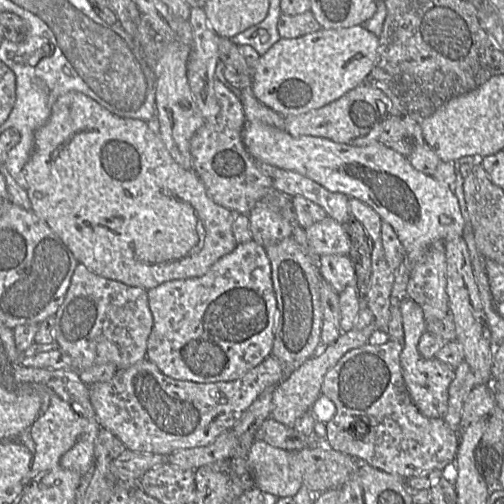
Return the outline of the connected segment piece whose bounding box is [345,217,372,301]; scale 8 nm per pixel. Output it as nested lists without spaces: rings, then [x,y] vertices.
[[[353,217],[345,227],[351,242],[348,257],[355,269],[354,285],[360,301],[360,298],[366,298],[372,273],[370,239],[363,225]]]

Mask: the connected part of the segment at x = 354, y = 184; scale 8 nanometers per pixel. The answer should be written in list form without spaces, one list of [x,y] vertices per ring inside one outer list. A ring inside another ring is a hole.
[[[246,121],[244,128],[243,128],[243,142],[248,152],[253,156],[253,158],[256,161],[261,161],[261,162],[264,162],[272,166],[276,166],[276,167],[288,170],[288,171],[297,172],[317,182],[318,184],[325,187],[327,190],[331,192],[343,193],[349,198],[356,198],[362,201],[363,203],[367,204],[368,206],[370,206],[373,210],[377,212],[381,220],[383,222],[388,223],[393,228],[395,233],[397,234],[403,246],[404,252],[405,252],[405,258],[403,262],[401,263],[401,265],[405,262],[405,260],[407,260],[410,263],[410,265],[413,265],[416,261],[420,259],[420,257],[425,252],[425,250],[427,250],[433,243],[437,241],[445,242],[447,238],[455,238],[458,236],[463,236],[464,234],[465,220],[460,211],[460,205],[459,205],[458,198],[454,190],[451,188],[451,186],[437,181],[432,175],[428,175],[428,174],[425,174],[423,172],[416,170],[411,165],[411,163],[408,161],[406,156],[394,151],[391,148],[388,148],[387,146],[380,143],[378,140],[367,146],[362,146],[362,147],[353,146],[349,144],[337,143],[337,142],[334,142],[330,139],[323,138],[323,137],[315,137],[315,136],[294,137],[286,130],[277,128],[275,126],[268,125],[264,122]]]

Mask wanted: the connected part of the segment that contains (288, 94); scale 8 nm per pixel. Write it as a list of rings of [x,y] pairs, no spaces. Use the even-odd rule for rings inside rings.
[[[363,25],[347,28],[321,28],[297,38],[281,38],[253,66],[252,92],[265,106],[284,117],[321,108],[359,86],[378,60],[379,36]]]

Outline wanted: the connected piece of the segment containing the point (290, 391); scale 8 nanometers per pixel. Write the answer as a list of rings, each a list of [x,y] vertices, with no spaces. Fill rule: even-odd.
[[[373,322],[361,330],[350,330],[342,333],[339,338],[327,345],[321,346],[317,353],[281,381],[273,390],[271,418],[286,425],[294,426],[296,421],[306,412],[312,410],[314,403],[322,393],[322,385],[328,371],[348,351],[363,346],[371,334],[377,330]]]

